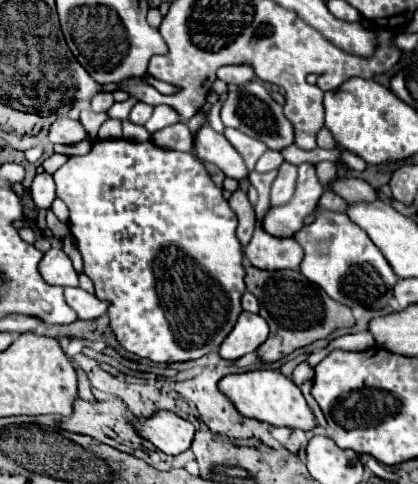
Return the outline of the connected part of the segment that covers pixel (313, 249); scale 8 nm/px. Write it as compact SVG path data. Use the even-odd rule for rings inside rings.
M314 209L316 219L310 225L304 225L294 239L304 249L304 261L300 265L300 273L310 279L310 283L322 287L334 301L342 301L346 307L366 307L366 309L382 309L392 299L392 289L398 281L394 271L390 269L384 255L370 243L370 237L350 223L344 213L334 213L328 209Z

